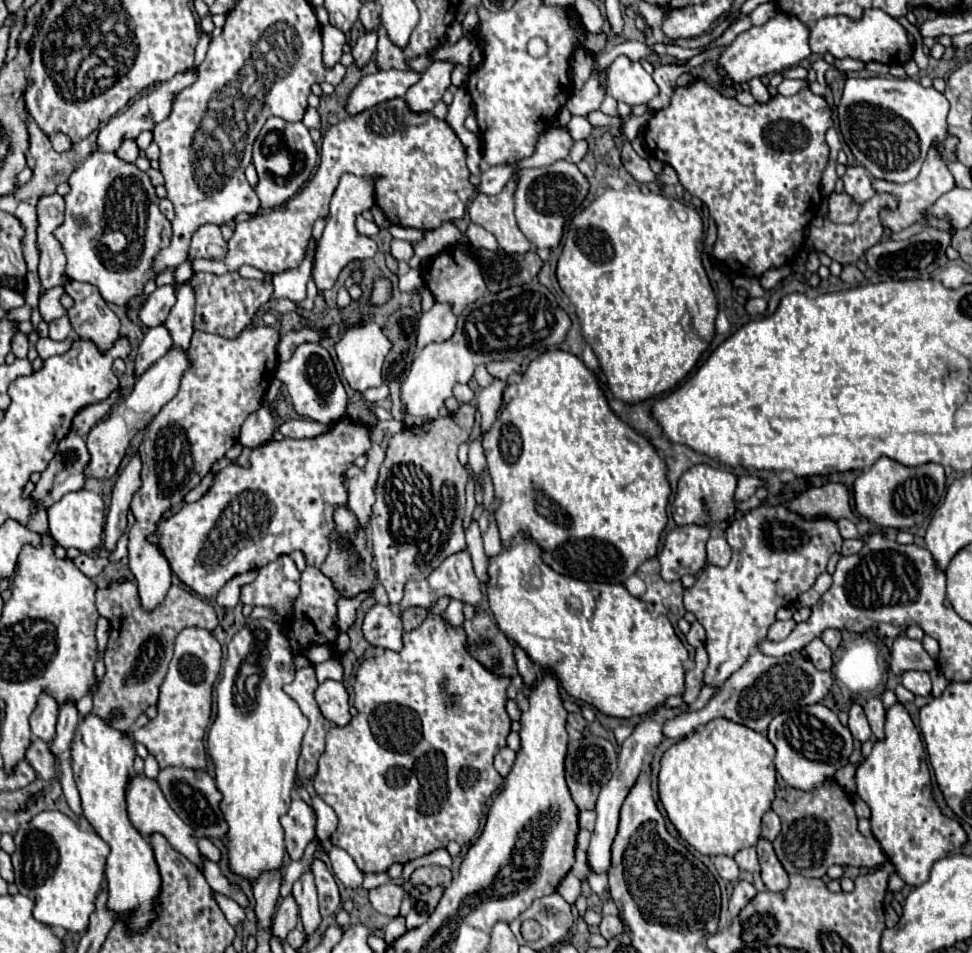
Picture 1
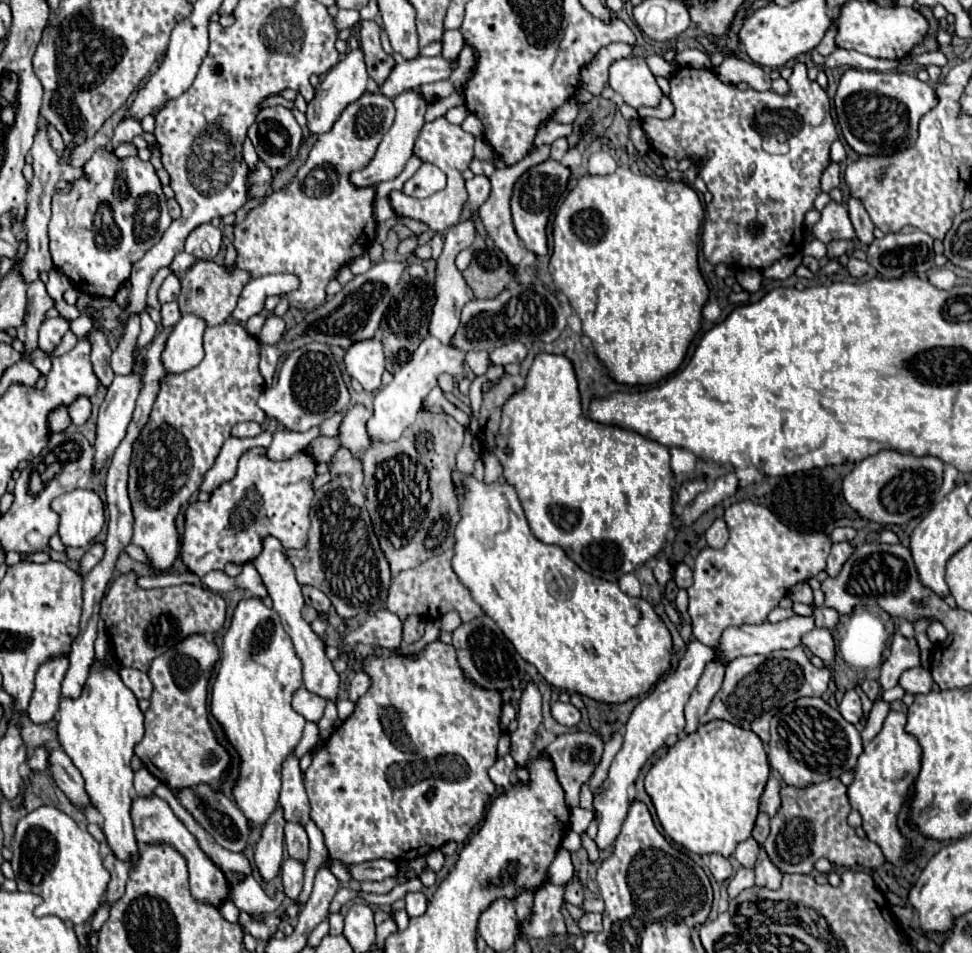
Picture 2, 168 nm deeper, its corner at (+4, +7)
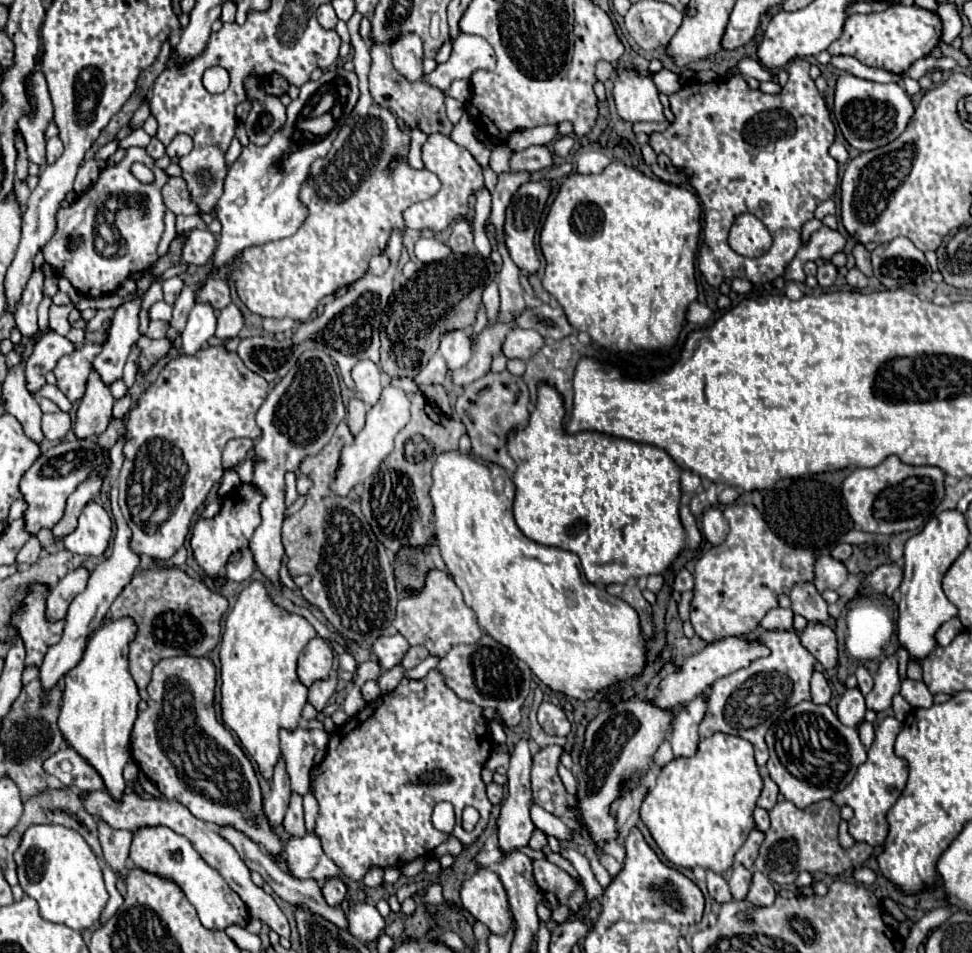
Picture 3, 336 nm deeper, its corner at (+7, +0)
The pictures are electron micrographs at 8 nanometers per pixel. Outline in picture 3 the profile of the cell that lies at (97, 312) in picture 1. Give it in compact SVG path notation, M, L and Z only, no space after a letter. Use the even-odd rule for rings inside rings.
M91 374L87 380L87 392L77 408L75 424L71 428L73 434L83 440L105 432L111 422L111 408L113 396L109 388L101 386L101 378L97 378L97 374Z

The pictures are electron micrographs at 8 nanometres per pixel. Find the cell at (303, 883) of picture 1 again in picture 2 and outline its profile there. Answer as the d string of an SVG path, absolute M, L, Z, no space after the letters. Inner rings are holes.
M286 823L284 833L286 833L286 849L288 849L288 855L294 861L306 863L308 861L308 837L306 837L304 827L300 827L298 823Z

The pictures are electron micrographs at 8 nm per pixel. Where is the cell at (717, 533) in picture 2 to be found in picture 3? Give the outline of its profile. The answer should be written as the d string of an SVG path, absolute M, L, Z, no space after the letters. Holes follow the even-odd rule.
M707 508L701 518L701 530L709 544L719 546L721 542L725 542L727 534L729 534L729 524L719 508Z

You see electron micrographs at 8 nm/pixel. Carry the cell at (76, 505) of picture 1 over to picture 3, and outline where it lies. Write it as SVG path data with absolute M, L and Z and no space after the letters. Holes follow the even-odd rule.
M89 502L79 518L77 530L65 538L63 546L81 556L103 556L111 538L111 518L97 502Z

